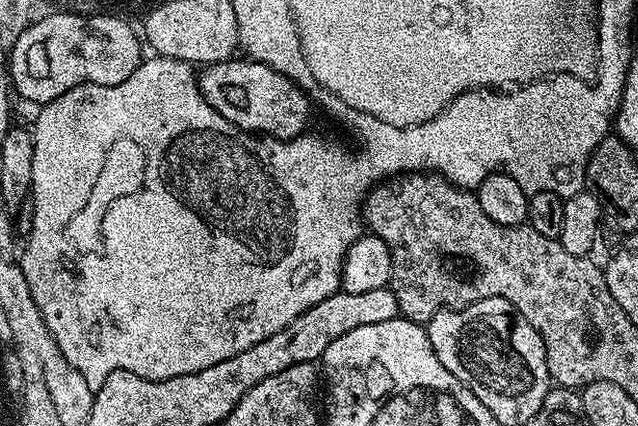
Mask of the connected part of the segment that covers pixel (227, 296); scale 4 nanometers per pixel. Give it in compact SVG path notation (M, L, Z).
M152 56L149 62L148 59L141 61L140 67L129 78L122 80L122 84L99 86L85 82L58 96L58 100L45 102L39 107L40 115L32 130L34 172L30 198L34 202L34 224L19 255L26 284L30 284L30 296L34 296L34 304L38 304L38 312L42 312L42 320L46 320L46 328L50 328L58 348L70 365L82 372L90 387L100 386L102 380L115 370L134 372L139 378L157 382L170 380L174 376L197 374L202 372L202 368L214 368L214 364L222 364L222 360L230 360L230 356L246 352L246 348L254 348L258 340L274 336L274 332L286 328L295 318L302 316L302 312L314 308L318 300L326 300L326 296L340 289L340 269L344 267L344 254L362 236L364 200L373 186L395 178L397 174L431 172L440 174L464 190L475 191L482 180L486 180L486 176L499 172L518 180L528 195L554 192L565 199L581 193L586 186L586 168L590 156L601 140L609 137L616 121L616 113L620 111L620 101L617 98L582 98L582 92L606 94L606 74L608 70L598 70L598 80L593 82L576 78L572 74L553 74L519 88L468 90L457 96L442 113L434 116L434 120L406 128L386 124L370 116L370 112L358 112L358 108L350 108L346 100L338 100L334 92L320 90L326 113L332 118L344 118L350 129L357 130L364 137L364 147L359 154L344 146L327 146L322 139L315 138L312 132L285 140L239 130L202 97L197 71L189 63Z

